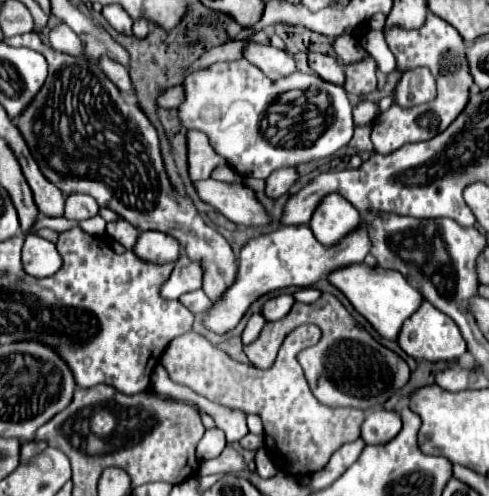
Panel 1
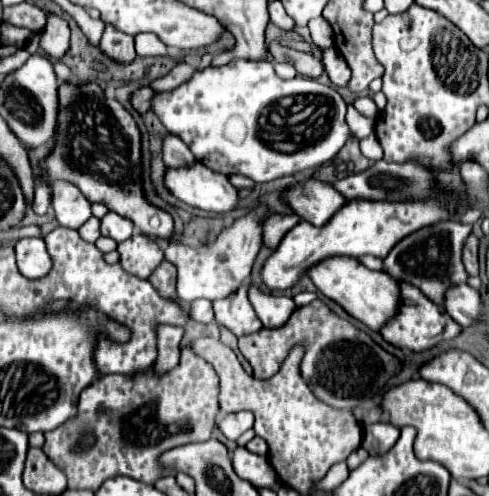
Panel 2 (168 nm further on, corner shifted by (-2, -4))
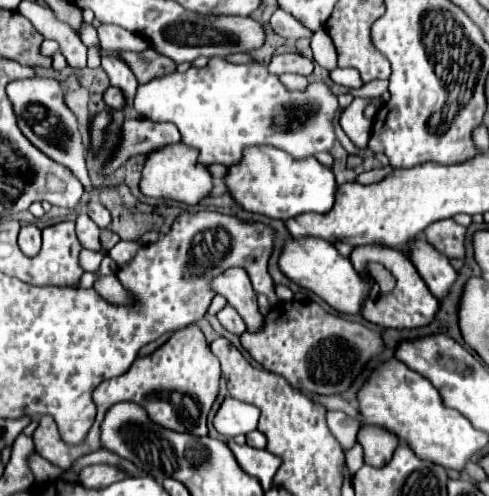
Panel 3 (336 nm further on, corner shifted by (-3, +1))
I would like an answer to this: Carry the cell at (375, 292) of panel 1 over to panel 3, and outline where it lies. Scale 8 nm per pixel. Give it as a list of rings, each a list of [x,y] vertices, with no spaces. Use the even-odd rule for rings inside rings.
[[[305,236],[303,240],[289,238],[279,256],[279,270],[291,282],[315,292],[321,300],[325,300],[337,312],[357,314],[361,310],[361,302],[369,294],[369,284],[355,272],[349,258],[343,258],[333,248],[331,242],[325,242],[321,238],[309,238],[309,236]]]

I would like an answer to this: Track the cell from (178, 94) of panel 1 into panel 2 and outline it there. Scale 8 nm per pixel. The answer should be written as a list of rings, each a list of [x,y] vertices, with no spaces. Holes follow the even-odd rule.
[[[142,87],[142,89],[138,89],[138,91],[132,95],[132,105],[144,115],[144,113],[148,113],[148,111],[152,109],[152,99],[154,99],[154,95],[156,95],[156,91],[152,91],[150,87]]]

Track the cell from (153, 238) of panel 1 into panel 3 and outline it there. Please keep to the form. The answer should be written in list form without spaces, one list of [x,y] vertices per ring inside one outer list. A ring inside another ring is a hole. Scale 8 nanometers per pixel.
[[[121,240],[121,242],[117,242],[117,244],[111,248],[109,256],[111,256],[119,266],[125,266],[125,264],[133,258],[133,254],[137,254],[139,248],[141,248],[139,242],[127,242],[127,240]]]

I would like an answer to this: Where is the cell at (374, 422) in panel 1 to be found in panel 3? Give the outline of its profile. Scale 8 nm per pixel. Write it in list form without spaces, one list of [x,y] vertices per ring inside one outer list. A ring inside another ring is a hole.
[[[361,428],[359,436],[357,436],[359,444],[363,446],[363,462],[375,468],[385,466],[385,462],[391,460],[399,440],[395,434],[383,430],[383,428]]]

